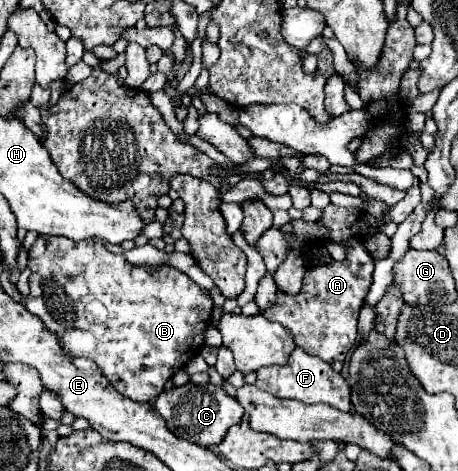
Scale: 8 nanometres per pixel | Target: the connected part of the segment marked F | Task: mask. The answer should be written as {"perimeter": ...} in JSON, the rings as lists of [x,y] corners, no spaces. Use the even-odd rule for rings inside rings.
{"perimeter":[[[296,347],[286,365],[270,365],[270,367],[260,367],[256,371],[256,387],[262,391],[268,391],[276,397],[286,397],[286,399],[298,399],[302,403],[326,403],[332,405],[340,411],[350,411],[352,403],[350,403],[350,387],[346,383],[346,379],[336,373],[332,367],[328,367],[328,363],[324,363],[322,359],[312,357],[310,353],[306,353],[304,349]]]}

